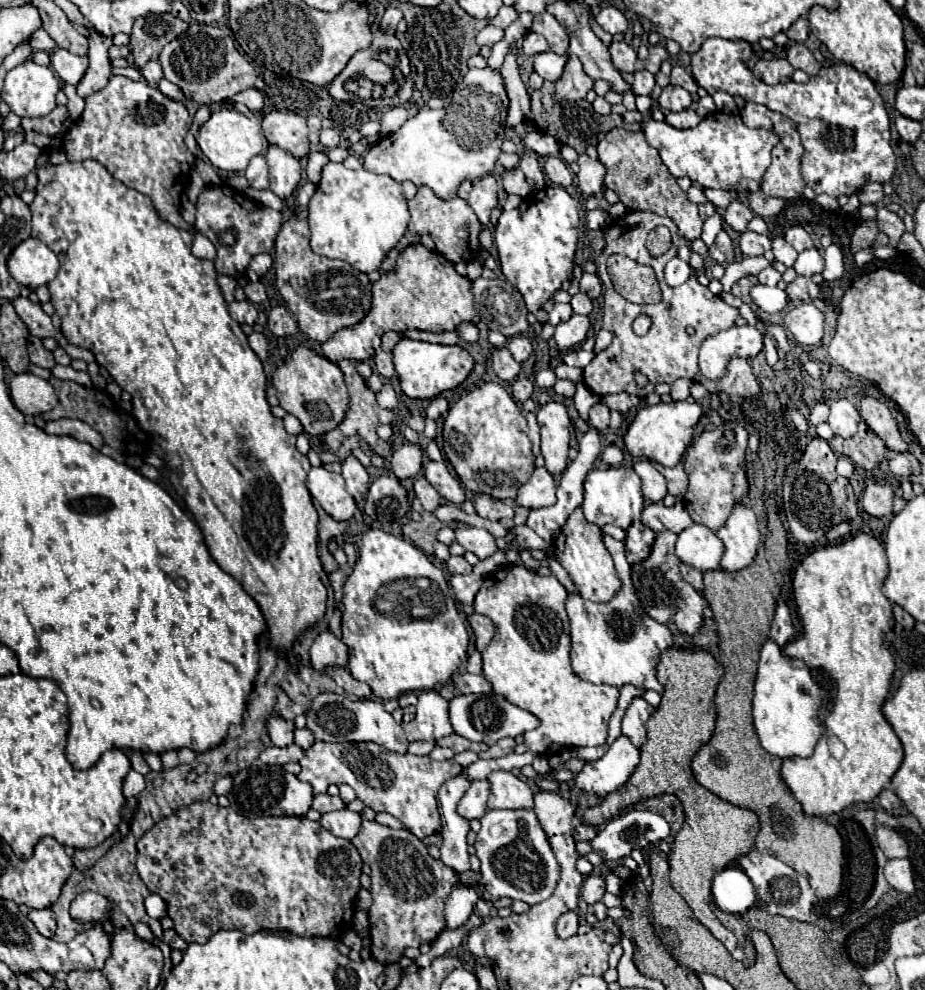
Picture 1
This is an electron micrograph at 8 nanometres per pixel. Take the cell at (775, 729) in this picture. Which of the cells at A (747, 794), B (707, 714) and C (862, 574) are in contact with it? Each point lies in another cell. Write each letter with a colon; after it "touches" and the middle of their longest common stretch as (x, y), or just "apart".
A: touches (751, 707)
B: apart
C: touches (814, 745)

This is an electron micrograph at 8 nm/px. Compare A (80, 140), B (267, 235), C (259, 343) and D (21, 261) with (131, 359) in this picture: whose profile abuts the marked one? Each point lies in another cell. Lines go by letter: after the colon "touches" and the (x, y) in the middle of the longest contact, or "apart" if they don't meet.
A: touches (131, 188)
B: touches (215, 268)
C: touches (255, 352)
D: touches (52, 252)

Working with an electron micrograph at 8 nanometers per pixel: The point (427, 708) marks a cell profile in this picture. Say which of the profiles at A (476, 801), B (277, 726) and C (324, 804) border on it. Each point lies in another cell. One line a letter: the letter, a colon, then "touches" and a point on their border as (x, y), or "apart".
A: apart
B: apart
C: apart

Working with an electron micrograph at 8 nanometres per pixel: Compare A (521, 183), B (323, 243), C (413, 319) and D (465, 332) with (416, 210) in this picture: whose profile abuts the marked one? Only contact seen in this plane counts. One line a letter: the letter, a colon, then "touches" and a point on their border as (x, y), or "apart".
A: apart
B: touches (407, 224)
C: touches (445, 256)
D: apart

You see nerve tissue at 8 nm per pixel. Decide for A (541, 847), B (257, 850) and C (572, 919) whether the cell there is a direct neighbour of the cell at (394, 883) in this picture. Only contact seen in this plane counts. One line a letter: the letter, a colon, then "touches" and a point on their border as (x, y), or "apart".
A: touches (480, 879)
B: touches (358, 851)
C: apart

